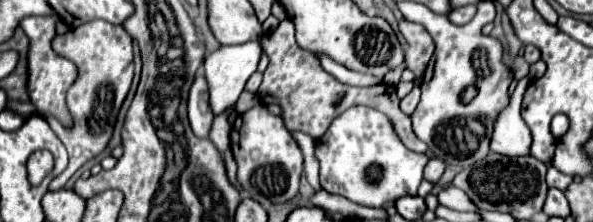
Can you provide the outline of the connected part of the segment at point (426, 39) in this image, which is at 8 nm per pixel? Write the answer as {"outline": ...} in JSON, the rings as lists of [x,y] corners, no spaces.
{"outline":[[[407,20],[399,22],[399,30],[409,42],[409,50],[405,52],[407,68],[415,74],[415,78],[421,78],[427,68],[427,62],[433,56],[433,40],[423,26],[407,22]]]}

